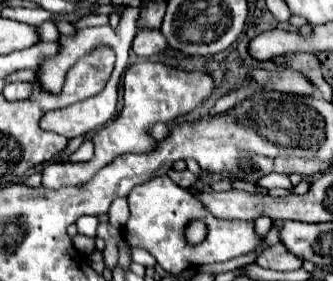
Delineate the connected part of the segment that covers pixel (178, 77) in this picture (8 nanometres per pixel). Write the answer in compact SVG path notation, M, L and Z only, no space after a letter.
M139 62L133 64L125 72L125 94L123 94L123 110L121 114L95 132L95 156L89 162L49 162L43 168L43 188L59 190L65 186L83 186L89 182L103 166L111 164L117 156L123 154L147 154L155 150L157 141L151 136L151 128L157 122L171 122L179 116L193 112L199 104L203 104L215 90L215 80L211 74L203 70L179 70L169 68L157 62Z

